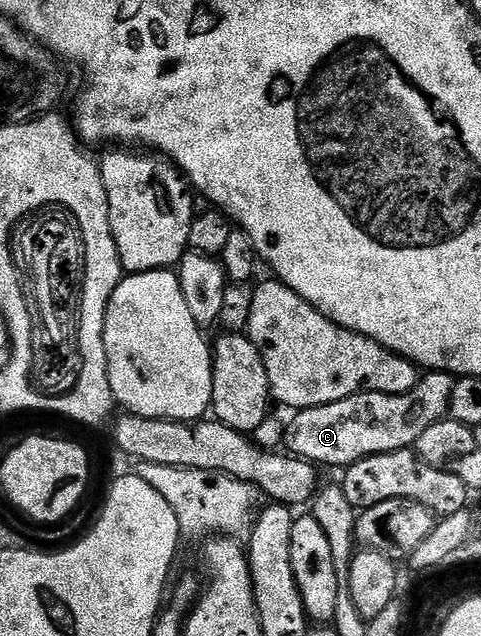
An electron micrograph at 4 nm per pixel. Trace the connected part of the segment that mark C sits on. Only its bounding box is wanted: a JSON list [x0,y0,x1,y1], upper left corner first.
[285,371,454,469]

